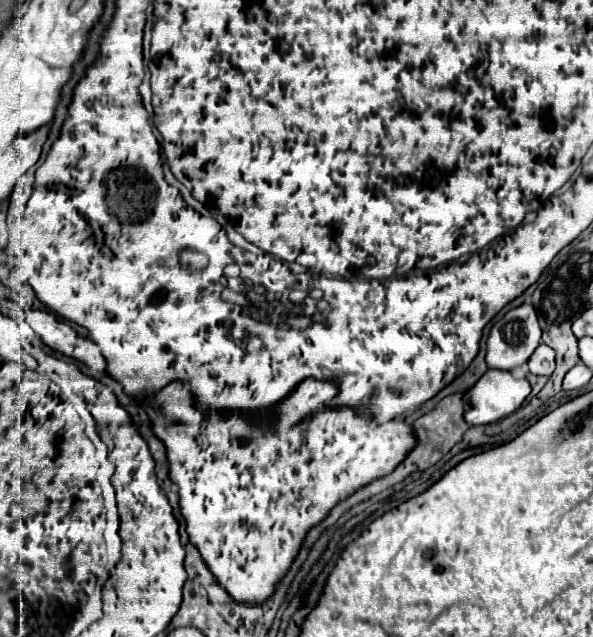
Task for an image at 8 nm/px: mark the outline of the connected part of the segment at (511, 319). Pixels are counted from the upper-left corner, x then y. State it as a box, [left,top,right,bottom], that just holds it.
[486,301,542,369]

